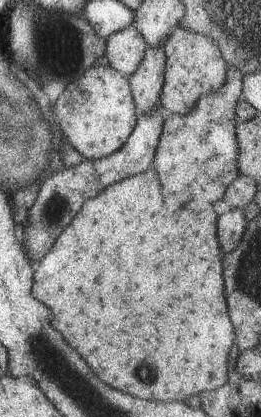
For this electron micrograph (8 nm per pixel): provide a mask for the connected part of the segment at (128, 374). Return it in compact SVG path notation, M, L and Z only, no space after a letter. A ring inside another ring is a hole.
M147 170L143 174L137 174L113 183L104 188L95 198L86 200L79 212L73 217L69 226L61 231L57 240L53 243L51 250L38 260L34 266L34 281L32 293L38 301L41 301L53 313L52 325L62 335L69 346L73 346L81 358L93 368L93 372L109 386L139 396L139 398L149 398L149 400L183 401L189 396L203 394L205 391L215 390L222 387L228 379L229 353L235 338L235 329L229 318L228 306L225 304L225 292L223 292L223 259L225 254L221 254L219 242L217 242L217 222L218 216L213 210L213 206L201 206L201 210L189 210L183 214L177 214L177 218L167 218L171 212L165 210L163 196L161 196L161 184L157 180L157 174L153 170Z

